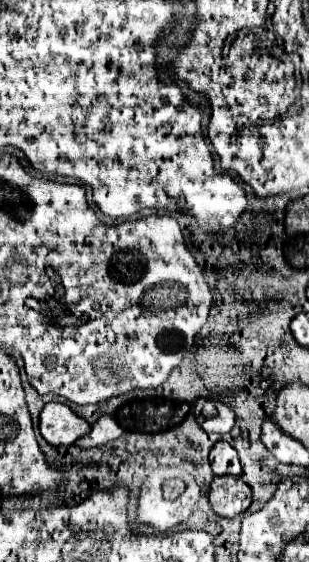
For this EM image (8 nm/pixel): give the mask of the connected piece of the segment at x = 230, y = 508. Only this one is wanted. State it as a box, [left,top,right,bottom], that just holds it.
[210,477,252,519]

